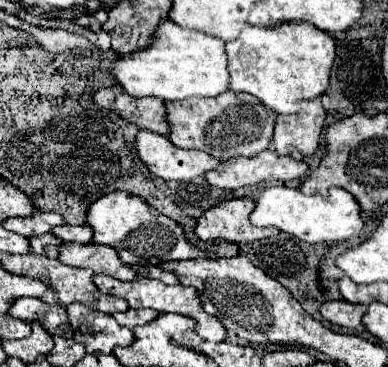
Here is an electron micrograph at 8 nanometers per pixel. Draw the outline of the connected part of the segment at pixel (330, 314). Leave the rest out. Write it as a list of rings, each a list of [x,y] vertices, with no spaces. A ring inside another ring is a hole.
[[[326,301],[320,305],[320,313],[324,321],[348,329],[356,329],[362,321],[362,315],[366,311],[366,305],[352,305],[346,301]]]

